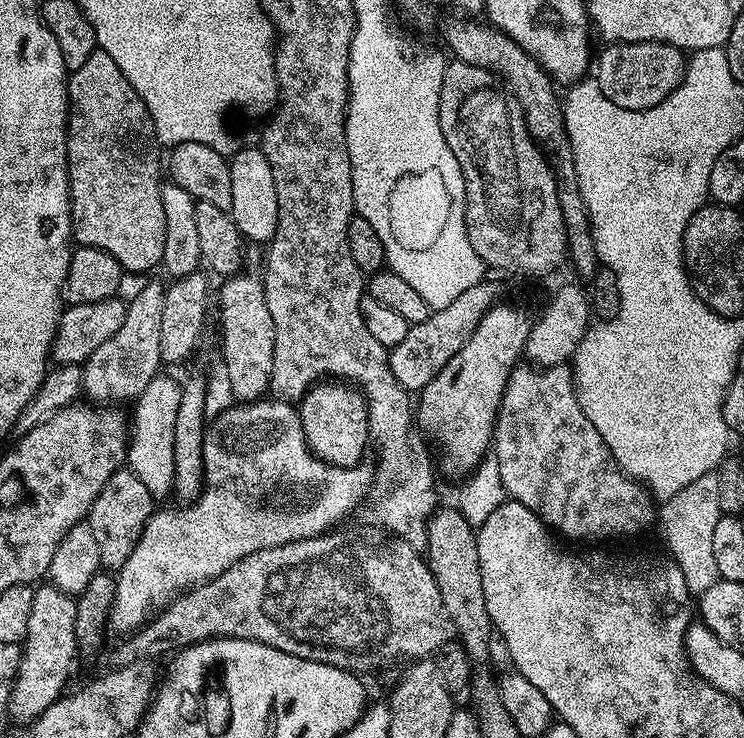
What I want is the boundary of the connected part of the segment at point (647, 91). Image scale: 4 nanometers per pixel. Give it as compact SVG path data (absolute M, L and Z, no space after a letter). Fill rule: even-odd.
M647 40L646 42L612 42L604 53L594 60L594 78L602 86L602 94L626 110L646 110L658 106L684 80L686 52L666 42Z

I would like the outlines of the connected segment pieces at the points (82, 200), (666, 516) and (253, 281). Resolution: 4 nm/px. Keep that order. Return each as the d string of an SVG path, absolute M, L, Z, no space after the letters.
M96 51L86 58L83 66L78 66L78 70L68 77L68 194L72 198L72 238L77 245L85 244L98 250L106 250L106 254L114 254L118 258L120 265L124 267L125 273L148 272L152 267L159 265L164 259L164 247L166 246L166 210L162 202L162 156L160 160L162 145L160 139L156 137L156 127L146 110L146 102L142 102L138 90L130 85L129 80L122 70L114 63L114 58L110 54Z
M715 472L702 474L702 478L690 482L690 486L678 490L678 494L659 505L658 528L660 524L664 544L668 547L667 555L678 566L678 570L682 570L682 578L686 578L689 593L705 592L720 581L712 539L714 526L718 526L721 514L718 506L718 478Z
M241 270L235 276L227 277L221 284L224 284L220 288L220 348L224 351L222 363L230 376L235 399L240 402L258 400L269 391L274 362L274 318L270 318L270 309L266 307L264 282L259 271Z

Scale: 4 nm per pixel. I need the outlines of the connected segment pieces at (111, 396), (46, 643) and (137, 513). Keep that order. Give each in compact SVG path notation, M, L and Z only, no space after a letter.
M163 283L148 284L145 288L138 289L136 297L127 301L126 322L122 322L121 328L114 333L114 338L110 338L110 342L102 342L102 346L98 346L98 350L94 350L94 354L90 354L90 358L84 361L82 365L84 370L82 392L89 401L100 406L120 406L123 400L135 401L136 397L142 394L142 390L146 390L146 386L150 386L152 379L161 371L160 343L162 342L164 290Z
M50 582L41 583L33 591L30 622L26 626L20 668L16 671L15 680L10 686L7 715L12 715L16 720L31 722L65 695L64 683L67 682L68 675L72 672L72 663L78 655L74 634L75 617L75 599L58 590Z
M130 470L115 472L102 486L98 498L94 498L92 509L89 510L86 522L90 526L90 534L98 546L98 558L101 565L108 570L119 570L124 565L126 558L134 554L134 546L138 546L138 538L142 530L148 525L148 519L154 511L154 498L150 490Z

